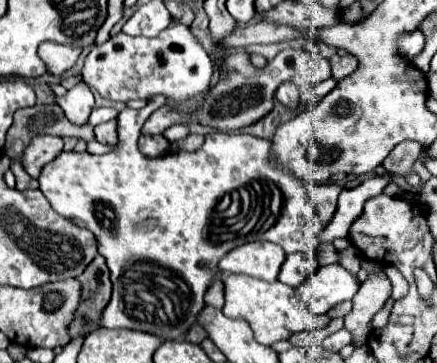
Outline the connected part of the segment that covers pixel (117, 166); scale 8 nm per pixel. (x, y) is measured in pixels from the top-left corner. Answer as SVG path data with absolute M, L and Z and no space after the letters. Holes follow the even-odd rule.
M152 97L144 109L134 111L130 107L124 107L120 111L120 115L118 115L118 145L112 151L108 151L104 155L88 155L88 153L76 153L76 151L66 153L66 151L62 151L54 161L44 165L38 181L40 181L40 191L46 195L46 199L50 201L50 205L52 205L52 209L56 213L60 213L62 217L68 217L72 223L76 223L80 227L86 227L86 229L90 229L94 233L94 237L98 241L98 253L106 259L106 265L110 269L110 279L112 279L112 299L110 299L110 305L106 305L106 309L102 311L98 327L104 327L104 329L126 327L126 329L144 331L144 333L150 333L150 335L156 335L156 337L184 337L190 331L190 327L196 323L198 313L202 311L204 293L208 291L208 287L216 279L220 279L222 271L218 269L218 261L228 251L232 251L234 247L244 245L248 241L272 241L272 243L278 243L286 253L304 251L304 253L316 255L320 251L318 233L322 231L322 225L320 225L320 219L318 219L318 215L314 211L314 201L306 191L306 183L282 173L280 169L276 169L268 161L270 147L272 147L272 143L268 139L260 139L260 137L252 137L252 135L238 135L238 133L212 133L212 135L206 135L204 145L200 149L192 151L192 153L176 151L174 155L170 153L170 155L162 155L162 157L156 157L156 159L144 157L138 149L138 138L141 136L142 126L146 121L146 117L152 111L156 111L158 107L162 107L164 103L166 101L162 101L162 97ZM224 199L230 199L230 203L228 203L228 207L224 211L220 211L218 205Z

